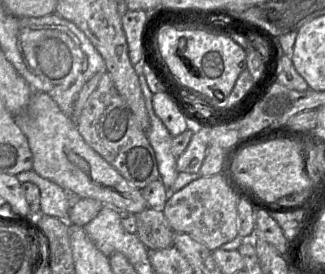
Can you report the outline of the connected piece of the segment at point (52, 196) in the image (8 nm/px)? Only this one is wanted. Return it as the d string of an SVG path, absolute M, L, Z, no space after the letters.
M33 169L16 175L18 181L31 182L37 185L40 191L41 214L66 220L76 198L56 183L41 177Z

